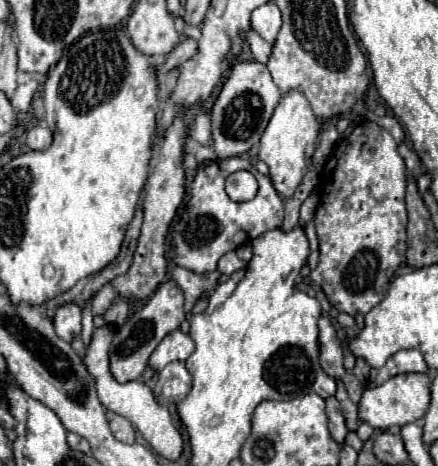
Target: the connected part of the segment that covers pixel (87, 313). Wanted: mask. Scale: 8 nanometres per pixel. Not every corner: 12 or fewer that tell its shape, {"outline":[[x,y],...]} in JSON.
{"outline":[[91,305],[83,307],[83,345],[87,347],[93,337]]}

